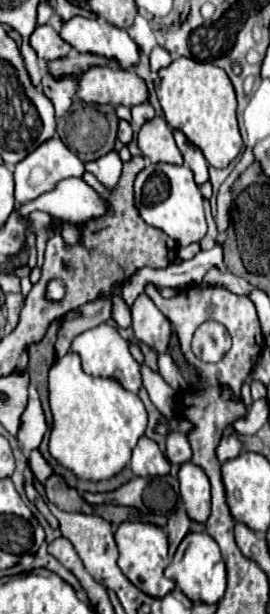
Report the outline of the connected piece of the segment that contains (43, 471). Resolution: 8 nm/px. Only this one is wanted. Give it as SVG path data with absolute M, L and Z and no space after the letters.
M34 449L34 453L30 453L30 469L32 469L32 473L34 473L42 483L54 473L54 469L50 467L50 463L40 455L38 449Z

